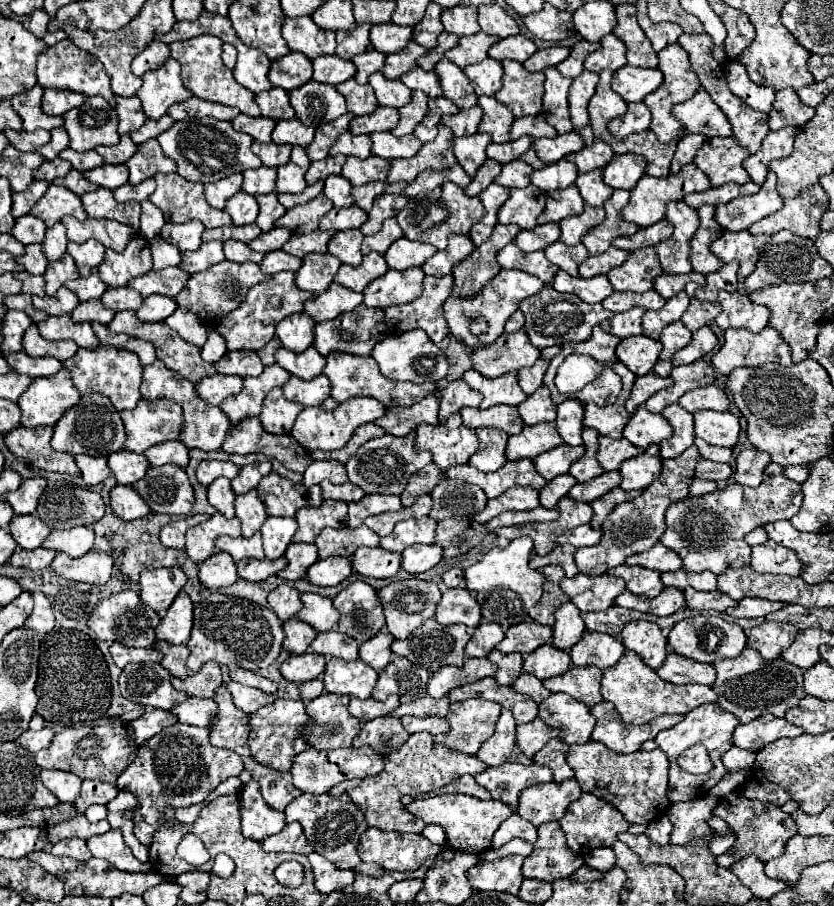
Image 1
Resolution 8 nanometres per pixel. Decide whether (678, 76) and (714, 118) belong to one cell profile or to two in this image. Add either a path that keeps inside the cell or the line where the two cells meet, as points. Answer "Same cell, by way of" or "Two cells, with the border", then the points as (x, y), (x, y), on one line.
Two cells, with the border (683, 131), (683, 125), (678, 120), (675, 120), (675, 117), (671, 116), (670, 111), (674, 105), (691, 99), (701, 86)

